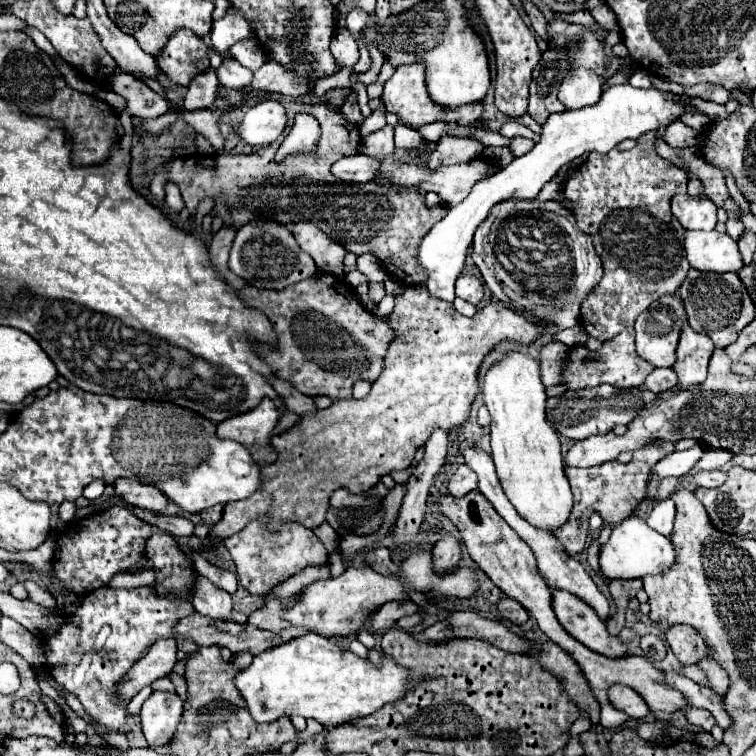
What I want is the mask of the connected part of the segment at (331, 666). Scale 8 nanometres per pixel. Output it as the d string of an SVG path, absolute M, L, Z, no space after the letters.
M308 632L254 656L252 664L236 676L236 688L248 702L252 718L260 724L298 714L314 718L322 726L336 726L352 718L368 716L386 704L394 704L402 700L408 690L428 680L424 676L414 680L410 668L386 652L382 652L380 662L382 666L376 666L370 658L360 658L332 640Z

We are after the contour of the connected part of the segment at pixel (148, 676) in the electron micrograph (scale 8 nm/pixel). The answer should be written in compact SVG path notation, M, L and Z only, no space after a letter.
M174 638L158 640L156 644L152 644L148 654L140 658L136 666L132 666L132 670L128 672L128 678L120 682L120 692L124 694L124 698L128 698L130 702L130 698L138 690L142 690L144 686L150 686L158 678L168 676L176 664L176 650L178 650L178 644Z

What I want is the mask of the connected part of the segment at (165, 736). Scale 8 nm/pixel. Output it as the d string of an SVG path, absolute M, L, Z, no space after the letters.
M154 692L140 710L142 730L150 748L168 744L182 718L182 700L178 694Z

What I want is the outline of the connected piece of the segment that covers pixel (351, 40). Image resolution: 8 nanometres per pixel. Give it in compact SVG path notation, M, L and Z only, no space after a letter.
M338 28L332 38L332 54L340 66L354 66L358 62L358 42L356 38L346 30Z

